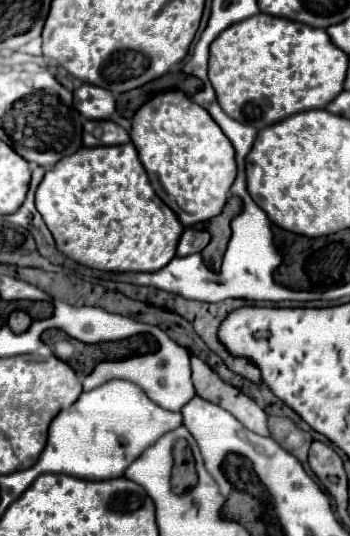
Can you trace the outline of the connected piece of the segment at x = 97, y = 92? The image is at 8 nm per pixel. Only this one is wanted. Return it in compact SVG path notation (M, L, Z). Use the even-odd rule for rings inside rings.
M81 85L73 91L75 107L87 119L109 119L115 113L113 93L97 85Z

